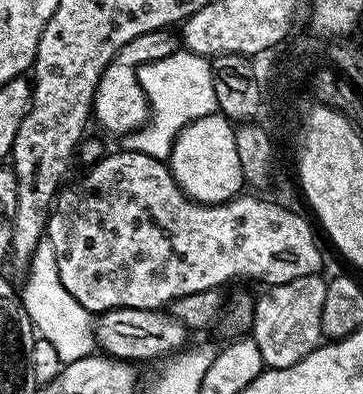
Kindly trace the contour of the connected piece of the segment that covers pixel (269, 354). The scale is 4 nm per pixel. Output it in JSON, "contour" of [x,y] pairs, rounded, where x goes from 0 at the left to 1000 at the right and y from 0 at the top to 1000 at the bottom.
{"contour":[[[890,701],[799,708],[799,718],[752,723],[702,756],[705,787],[689,853],[722,891],[730,929],[744,937],[810,931],[884,873],[887,769],[898,769],[904,713]]]}

